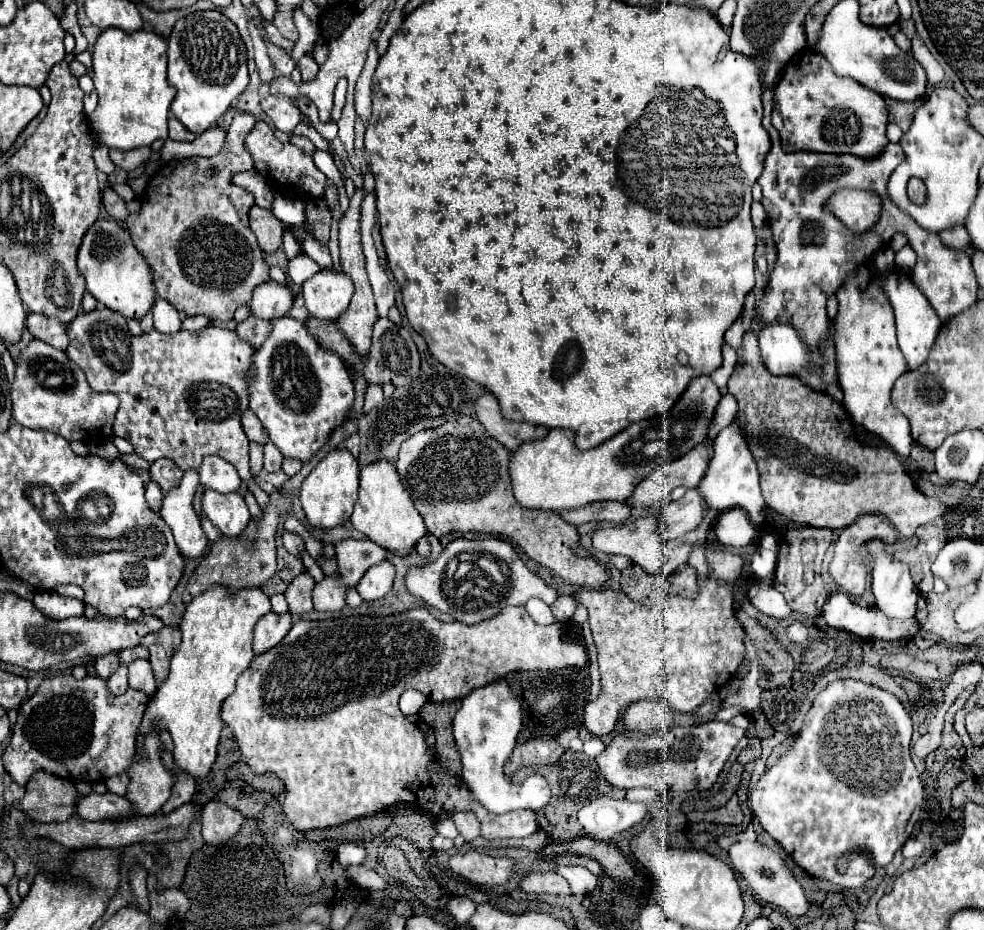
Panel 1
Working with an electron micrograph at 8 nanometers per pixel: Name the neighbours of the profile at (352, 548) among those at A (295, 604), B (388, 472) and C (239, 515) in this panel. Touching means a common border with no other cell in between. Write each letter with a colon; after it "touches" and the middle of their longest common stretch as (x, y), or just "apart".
A: touches (311, 596)
B: touches (378, 544)
C: apart

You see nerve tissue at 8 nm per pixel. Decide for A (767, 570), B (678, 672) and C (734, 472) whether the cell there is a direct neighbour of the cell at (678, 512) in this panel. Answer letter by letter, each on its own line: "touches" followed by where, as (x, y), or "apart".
A: apart
B: apart
C: touches (702, 498)

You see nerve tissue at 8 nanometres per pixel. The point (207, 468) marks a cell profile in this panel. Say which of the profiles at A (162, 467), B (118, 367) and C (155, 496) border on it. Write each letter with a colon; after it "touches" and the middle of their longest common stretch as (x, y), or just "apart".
A: apart
B: touches (224, 460)
C: apart

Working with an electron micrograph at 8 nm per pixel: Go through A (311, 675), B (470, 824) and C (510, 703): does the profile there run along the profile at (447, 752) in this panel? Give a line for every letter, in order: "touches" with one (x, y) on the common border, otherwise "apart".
A: touches (444, 761)
B: apart
C: touches (454, 738)

